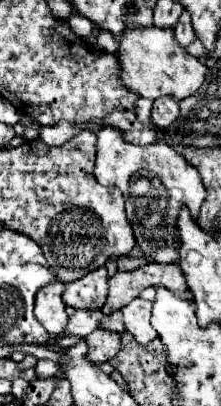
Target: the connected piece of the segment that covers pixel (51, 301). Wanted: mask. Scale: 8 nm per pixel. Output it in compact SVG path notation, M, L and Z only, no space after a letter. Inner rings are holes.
M55 281L49 283L47 287L41 287L39 295L35 295L35 317L53 337L61 335L67 325L65 303L61 301L63 287L65 287L63 283Z

